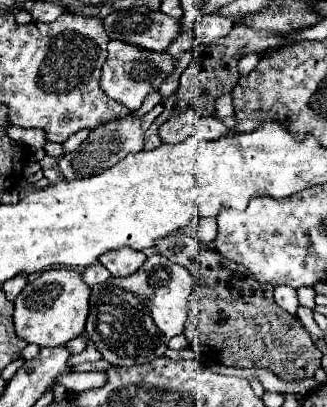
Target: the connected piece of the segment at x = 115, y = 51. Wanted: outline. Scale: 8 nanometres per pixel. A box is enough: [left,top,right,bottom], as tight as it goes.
[101,42,175,112]

